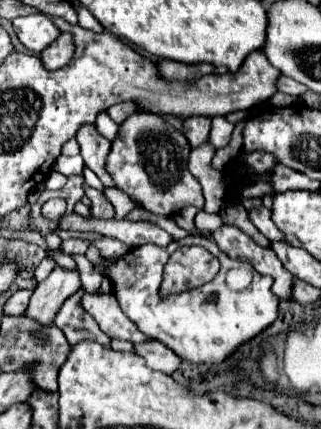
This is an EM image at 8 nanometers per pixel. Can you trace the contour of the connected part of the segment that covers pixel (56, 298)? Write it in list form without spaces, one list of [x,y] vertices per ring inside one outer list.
[[[55,267],[49,273],[49,277],[37,285],[25,315],[43,321],[43,325],[51,325],[63,301],[79,289],[81,289],[81,279],[77,269]]]

